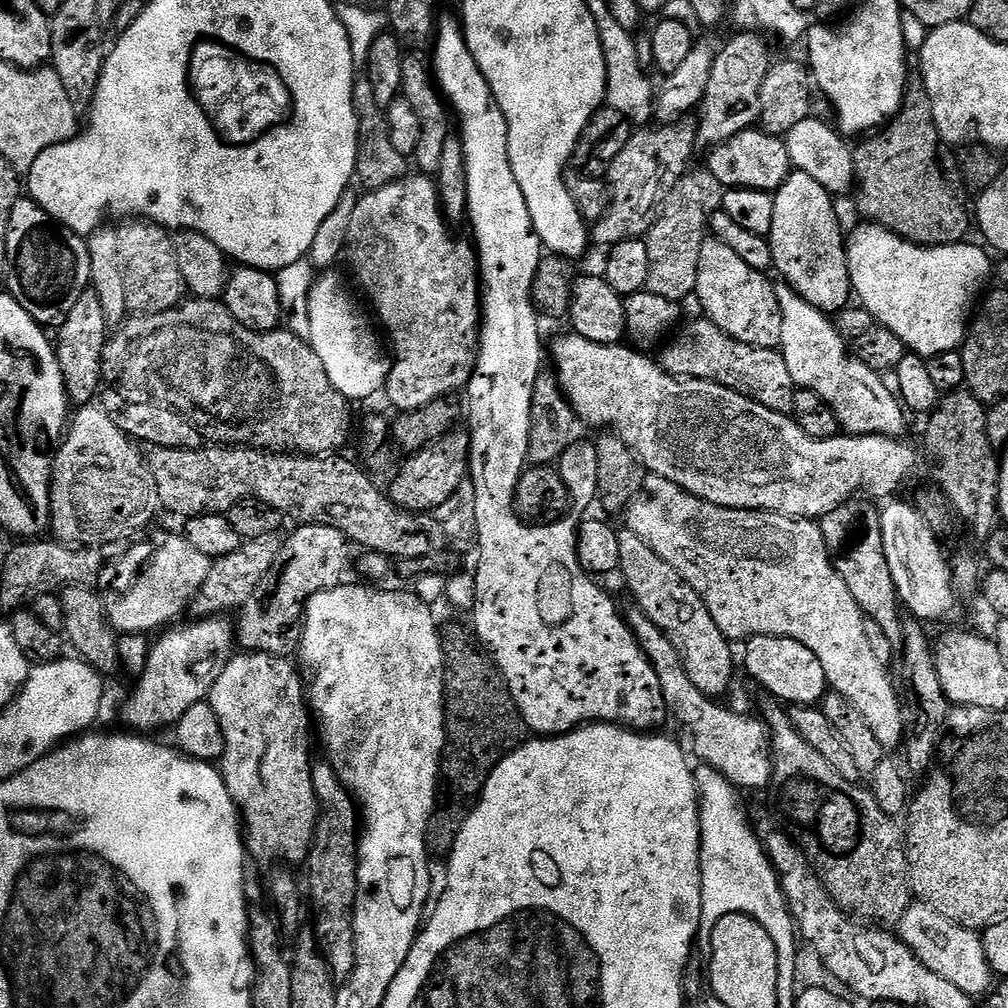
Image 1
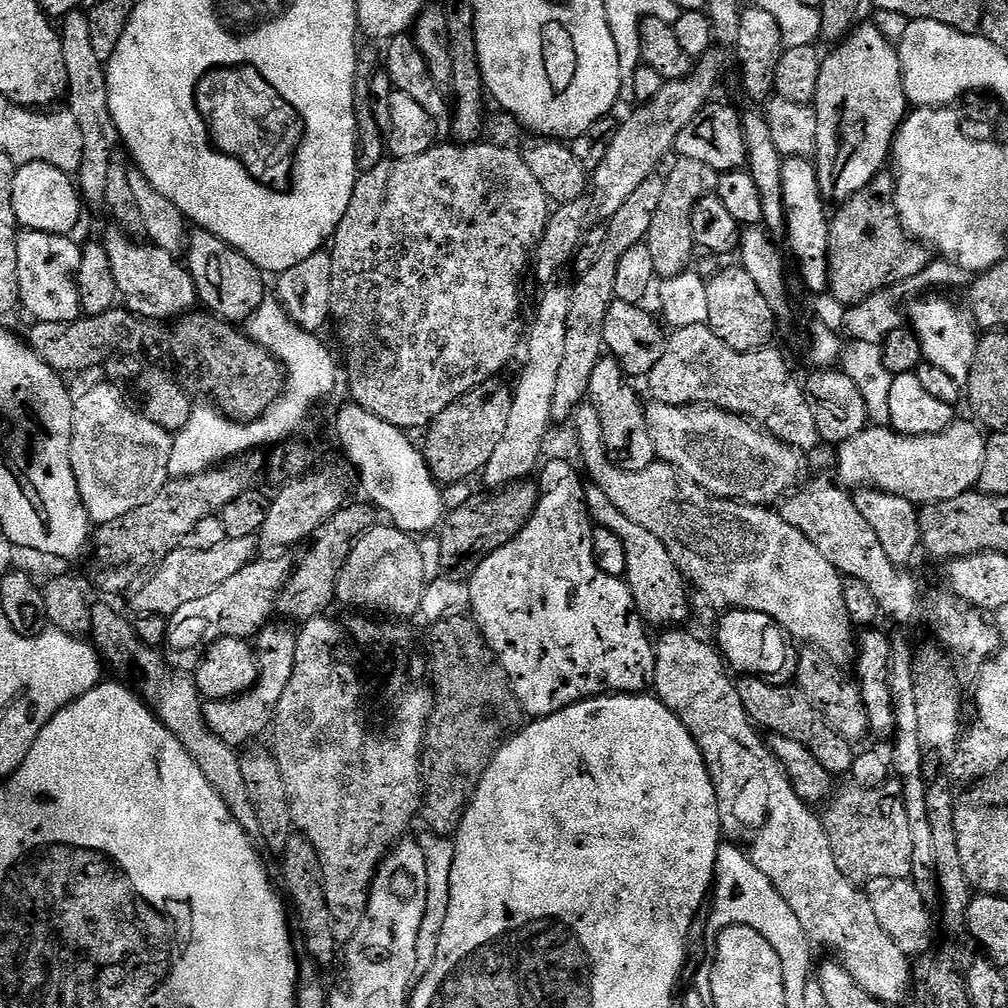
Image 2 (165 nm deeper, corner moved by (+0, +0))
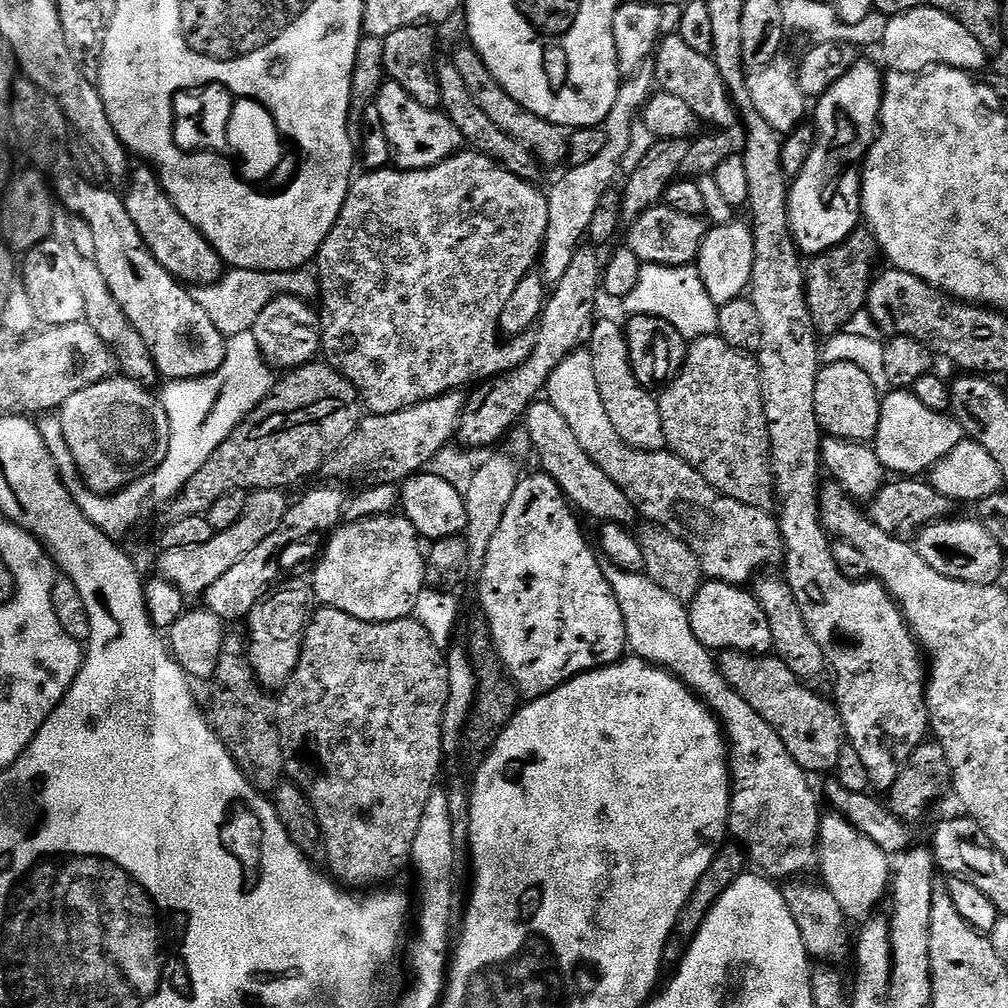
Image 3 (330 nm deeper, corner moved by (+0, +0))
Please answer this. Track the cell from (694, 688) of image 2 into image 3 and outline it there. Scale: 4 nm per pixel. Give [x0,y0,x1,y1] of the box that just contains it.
[604,563,822,882]

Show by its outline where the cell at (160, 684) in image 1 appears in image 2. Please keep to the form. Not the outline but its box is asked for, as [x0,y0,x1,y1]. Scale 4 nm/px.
[167,554,293,657]

